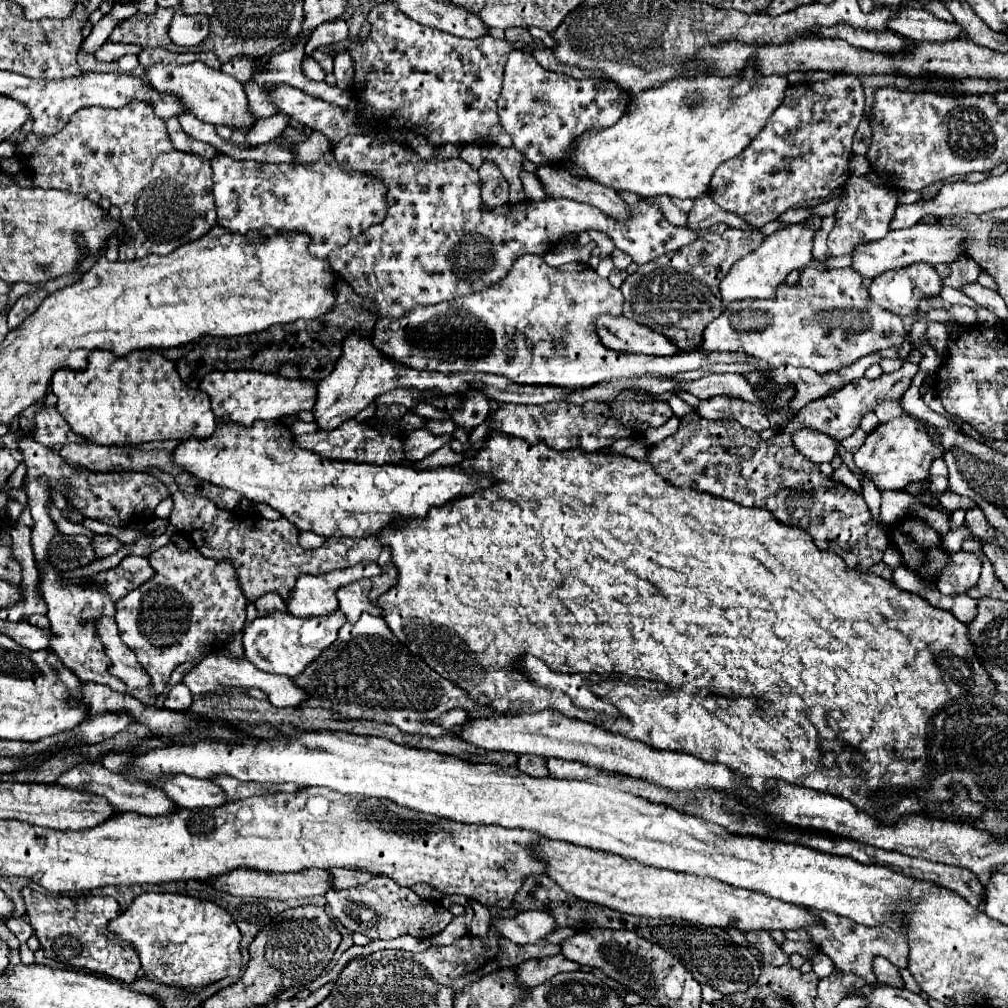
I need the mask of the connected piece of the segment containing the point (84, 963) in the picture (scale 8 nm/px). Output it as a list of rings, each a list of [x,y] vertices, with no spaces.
[[[25,891],[25,907],[29,923],[45,951],[45,957],[55,959],[67,967],[85,969],[103,977],[111,977],[123,983],[133,983],[139,975],[137,951],[113,933],[107,933],[107,923],[119,915],[119,905],[111,896],[84,896],[84,911],[81,901],[69,896]]]

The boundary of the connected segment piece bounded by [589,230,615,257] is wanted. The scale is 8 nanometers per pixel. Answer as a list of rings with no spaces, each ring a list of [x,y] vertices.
[[[590,230],[589,235],[600,248],[600,257],[612,255],[615,245],[607,234],[603,234],[603,232],[597,230]]]

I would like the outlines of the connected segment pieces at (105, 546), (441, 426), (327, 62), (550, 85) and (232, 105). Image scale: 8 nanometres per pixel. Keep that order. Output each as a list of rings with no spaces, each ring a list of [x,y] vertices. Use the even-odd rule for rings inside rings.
[[[97,535],[97,537],[93,539],[93,547],[95,547],[95,551],[97,551],[99,559],[103,559],[103,557],[107,557],[107,555],[115,553],[115,551],[121,547],[121,541],[119,541],[117,537],[109,537],[109,535]]]
[[[427,421],[427,429],[433,431],[433,433],[449,433],[453,435],[455,429],[457,429],[457,423],[455,421]]]
[[[320,50],[313,53],[312,58],[319,62],[327,74],[333,73],[333,56],[329,53],[323,53]]]
[[[513,51],[505,65],[499,119],[511,135],[513,145],[527,155],[529,161],[546,165],[553,162],[543,159],[543,153],[567,153],[569,145],[573,145],[573,137],[579,137],[589,129],[611,127],[623,117],[629,101],[629,93],[609,79],[573,79],[569,75],[543,69],[535,57],[525,51]]]
[[[195,61],[195,63],[189,63],[189,65],[157,63],[155,67],[147,69],[145,81],[151,87],[155,87],[157,91],[177,95],[189,107],[189,111],[195,117],[199,117],[201,121],[205,121],[205,123],[225,125],[225,127],[231,127],[231,129],[245,129],[245,131],[249,131],[255,125],[255,121],[257,121],[253,117],[251,109],[249,109],[243,85],[235,77],[229,77],[227,73],[215,71],[215,69],[207,67],[201,61]]]

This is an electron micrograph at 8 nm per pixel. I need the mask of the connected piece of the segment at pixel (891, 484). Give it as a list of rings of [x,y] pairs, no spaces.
[[[899,417],[877,425],[865,445],[855,453],[855,465],[867,473],[867,477],[877,485],[877,489],[905,489],[913,481],[929,479],[929,467],[937,457],[943,457],[945,449],[935,443],[925,425],[913,417]]]

